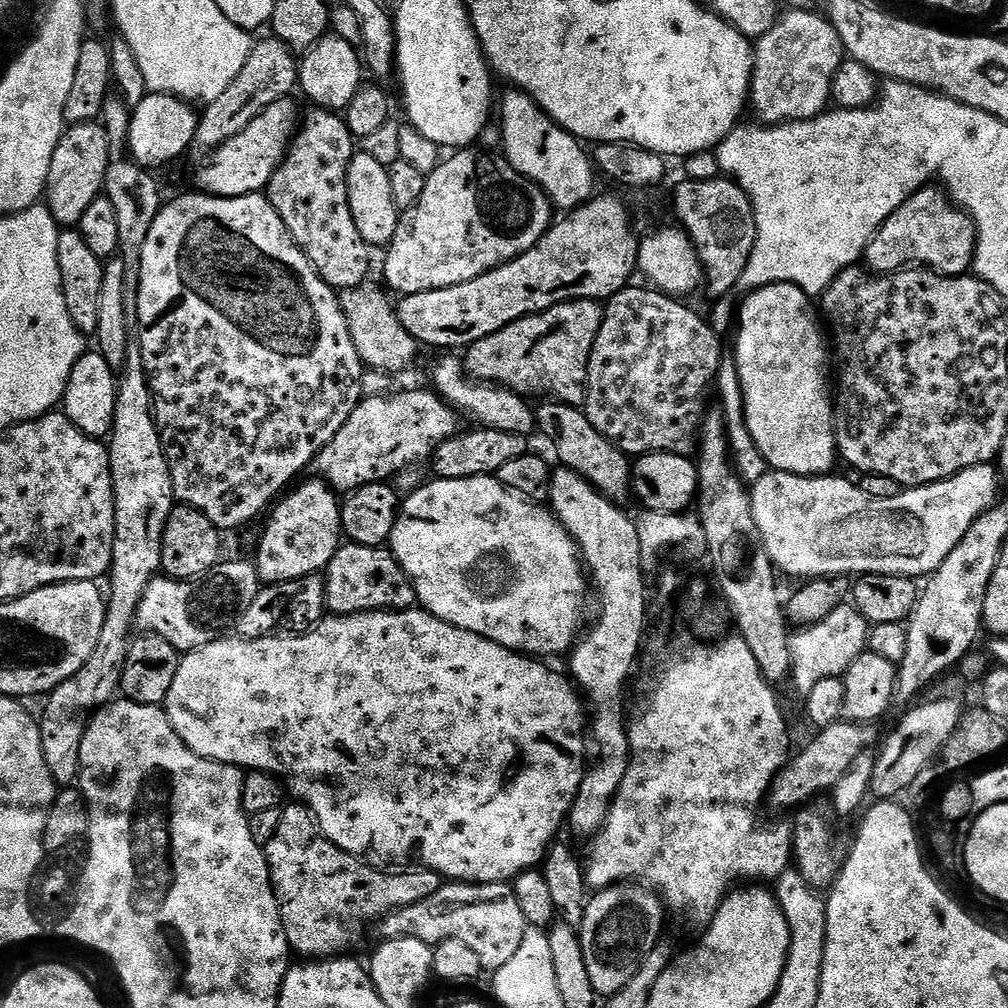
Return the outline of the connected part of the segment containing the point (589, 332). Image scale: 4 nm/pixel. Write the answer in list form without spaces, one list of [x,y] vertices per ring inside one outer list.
[[[571,300],[565,304],[556,304],[544,312],[533,316],[523,316],[507,324],[502,330],[469,344],[462,356],[464,371],[474,380],[485,384],[494,384],[519,392],[525,398],[551,398],[561,404],[580,406],[588,393],[588,363],[594,350],[594,338],[604,321],[605,305],[598,300]]]

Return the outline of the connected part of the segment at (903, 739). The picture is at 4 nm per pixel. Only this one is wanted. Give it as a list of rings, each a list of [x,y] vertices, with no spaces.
[[[944,696],[941,700],[928,700],[925,704],[917,703],[900,720],[900,725],[879,745],[880,752],[875,753],[874,776],[871,795],[880,800],[895,801],[908,791],[910,782],[926,770],[926,766],[935,760],[944,748],[944,743],[958,730],[960,719],[964,717],[966,705],[956,696]]]

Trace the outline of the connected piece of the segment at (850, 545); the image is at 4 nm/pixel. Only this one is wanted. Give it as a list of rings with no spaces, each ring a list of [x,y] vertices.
[[[979,464],[945,480],[902,490],[894,498],[875,500],[860,489],[859,483],[851,484],[837,474],[795,476],[770,470],[750,488],[756,535],[773,568],[783,575],[785,572],[788,576],[815,578],[890,574],[927,578],[942,566],[946,554],[966,538],[966,530],[970,530],[974,521],[996,507],[1001,499],[999,474],[992,464]]]

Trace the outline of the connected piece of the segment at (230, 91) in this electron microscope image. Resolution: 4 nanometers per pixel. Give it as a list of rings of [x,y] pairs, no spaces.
[[[257,39],[250,50],[250,58],[246,58],[246,66],[242,66],[238,78],[219,98],[214,98],[212,104],[207,105],[199,113],[196,125],[196,144],[204,147],[204,150],[214,150],[219,144],[224,144],[234,134],[242,134],[266,106],[274,102],[291,97],[298,88],[300,69],[298,67],[297,53],[288,48],[278,39]]]

